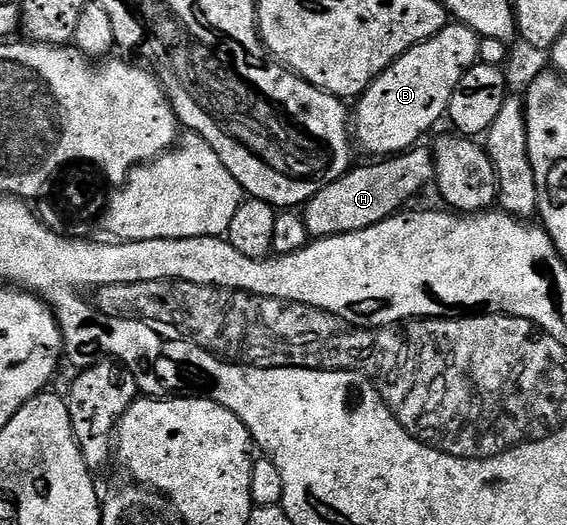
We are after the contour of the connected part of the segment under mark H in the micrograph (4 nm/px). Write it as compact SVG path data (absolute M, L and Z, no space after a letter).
M418 145L401 155L370 161L367 167L351 166L344 177L332 181L332 185L324 185L320 193L305 203L301 217L314 239L327 239L368 229L399 214L409 199L416 198L429 183L431 186L434 182L434 156L431 148Z

